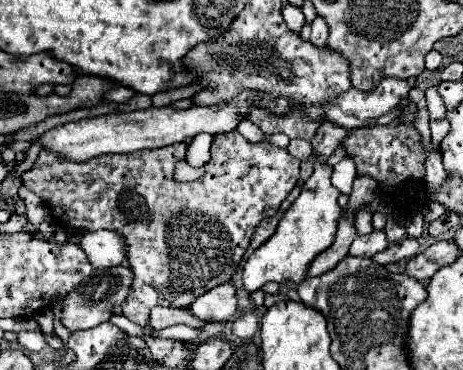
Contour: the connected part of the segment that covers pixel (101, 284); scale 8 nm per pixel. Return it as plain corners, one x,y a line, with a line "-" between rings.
115,266
115,268
107,268
101,272
99,270
93,272
91,280
85,280
85,284
79,284
79,288
75,288
75,292
71,292
71,296
67,296
63,300
63,326
67,326
71,332
73,330
87,330
87,328
95,328
101,322
109,322
115,312
115,306
121,306
127,296
133,290
133,274
129,266

